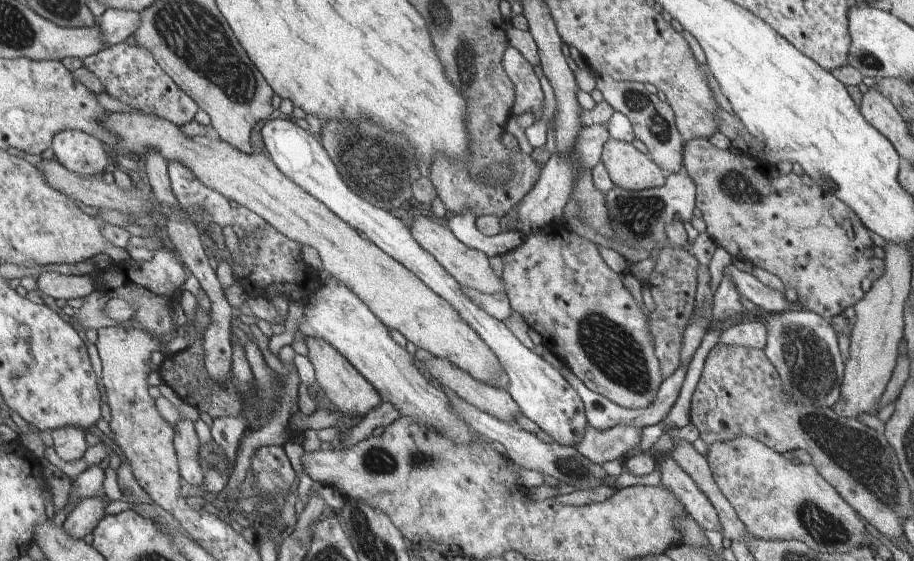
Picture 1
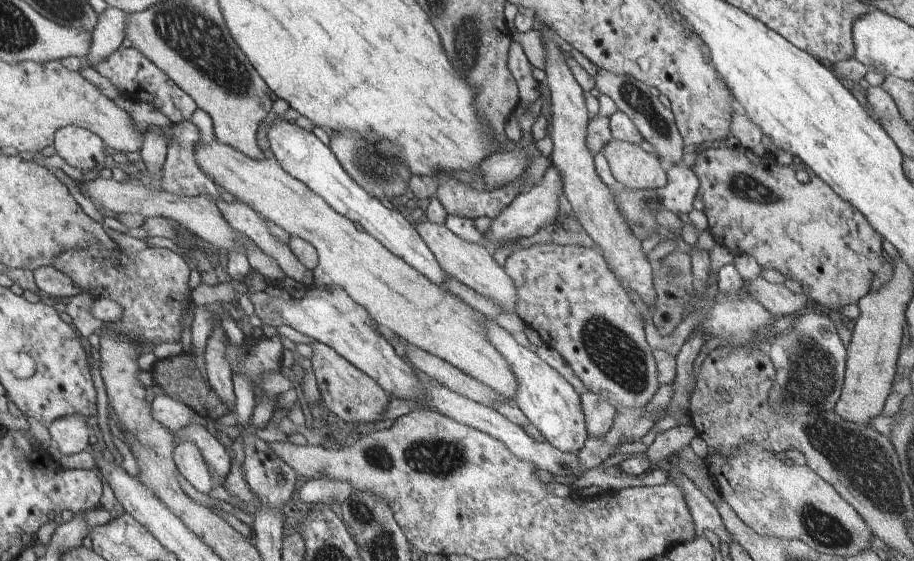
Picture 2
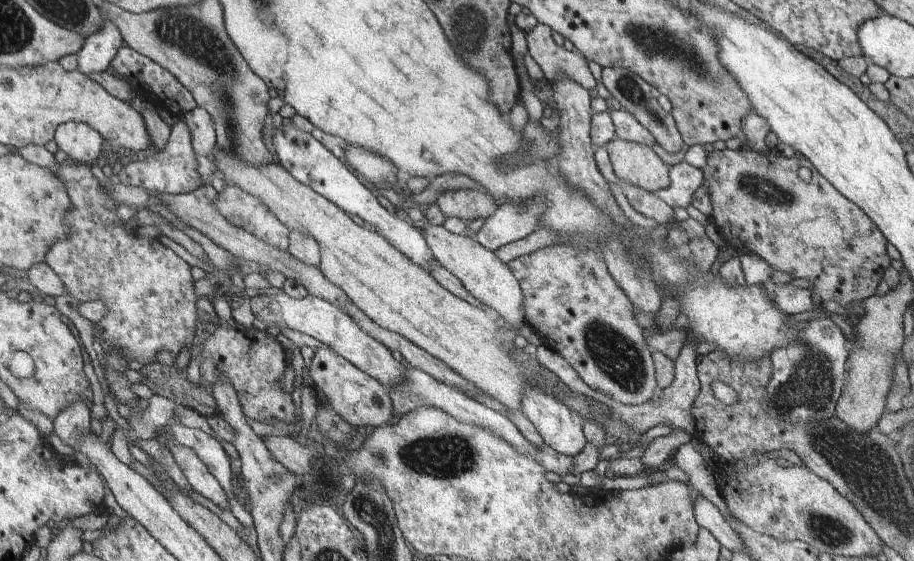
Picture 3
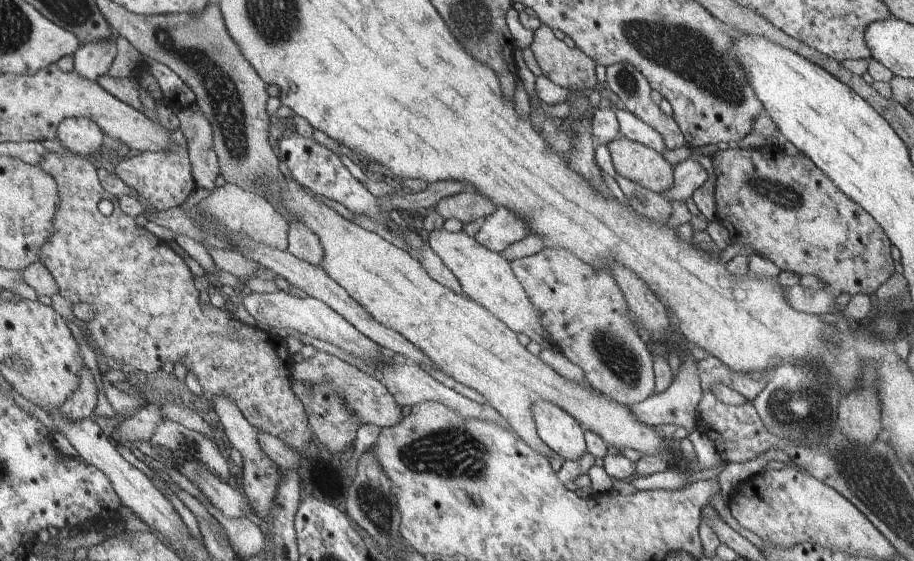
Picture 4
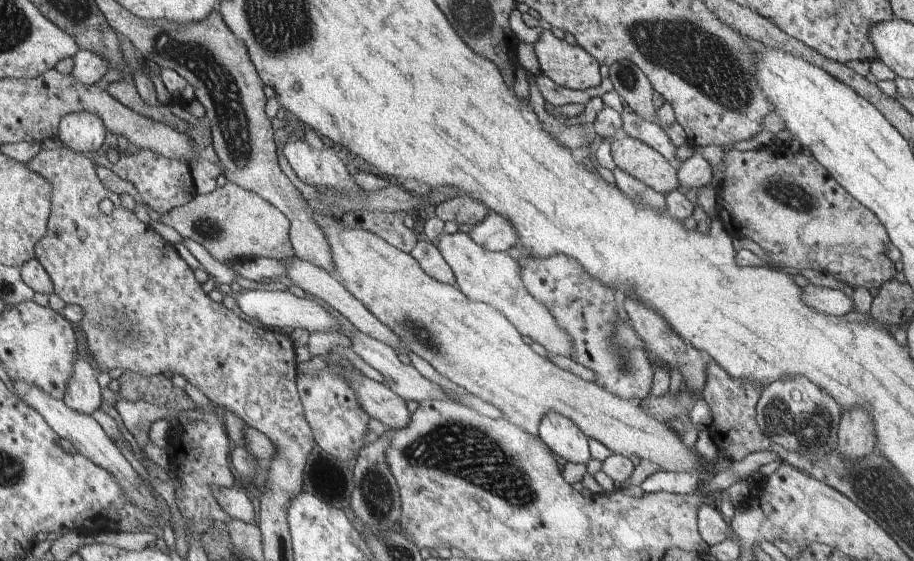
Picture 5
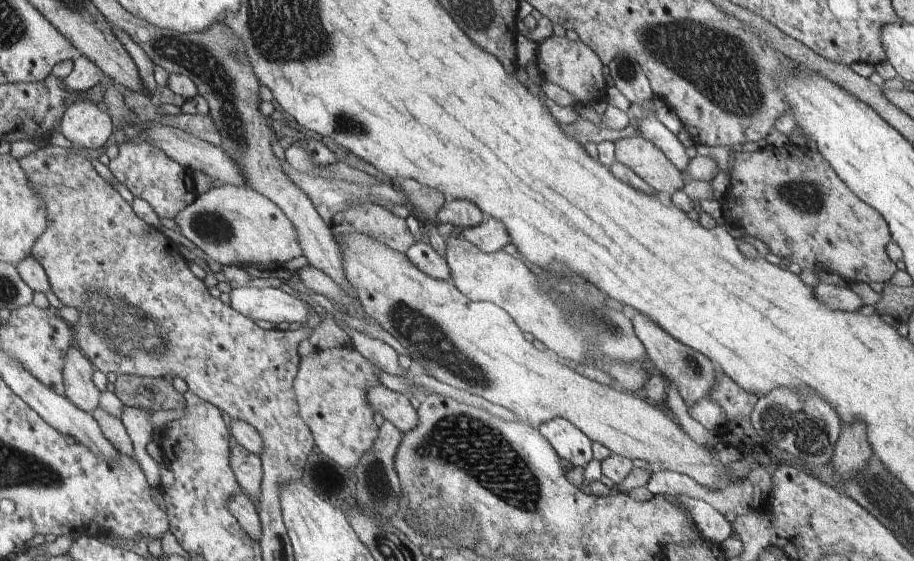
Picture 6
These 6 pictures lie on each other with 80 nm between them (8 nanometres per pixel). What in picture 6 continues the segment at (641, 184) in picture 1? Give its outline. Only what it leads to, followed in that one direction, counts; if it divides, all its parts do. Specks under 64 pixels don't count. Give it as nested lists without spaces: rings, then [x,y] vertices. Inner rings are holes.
[[[642,135],[618,139],[615,144],[616,161],[631,168],[642,180],[664,197],[682,190],[683,172],[668,160],[655,144]]]

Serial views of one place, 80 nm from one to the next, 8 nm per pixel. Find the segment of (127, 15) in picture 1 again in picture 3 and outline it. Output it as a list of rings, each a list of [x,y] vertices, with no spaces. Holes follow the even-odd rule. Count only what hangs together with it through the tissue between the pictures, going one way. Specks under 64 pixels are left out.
[[[104,18],[103,25],[85,37],[84,46],[77,52],[78,70],[85,74],[106,71],[122,41],[118,27],[110,19]]]

